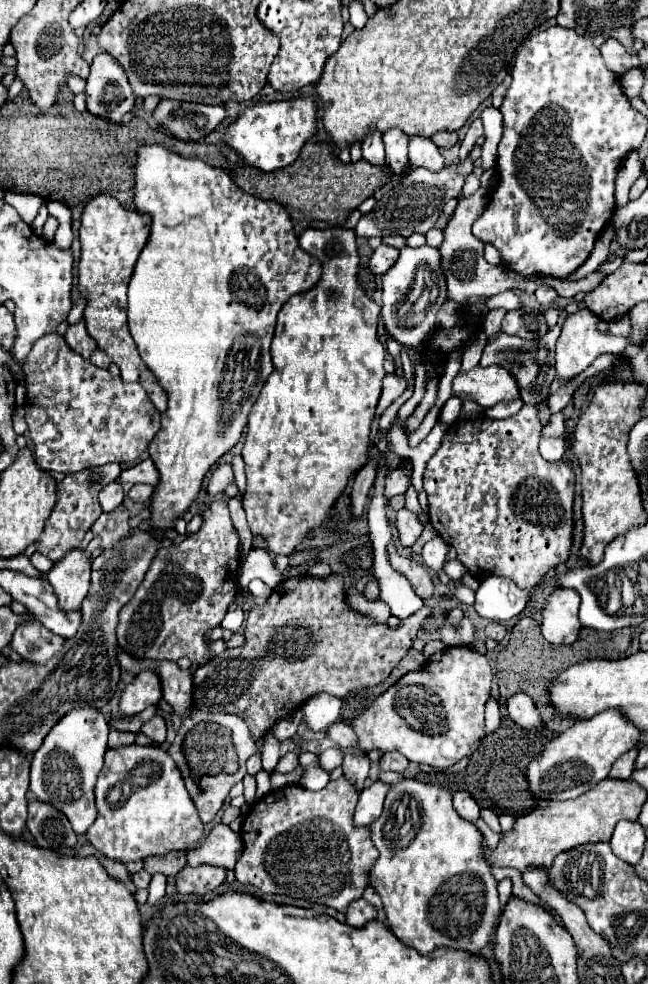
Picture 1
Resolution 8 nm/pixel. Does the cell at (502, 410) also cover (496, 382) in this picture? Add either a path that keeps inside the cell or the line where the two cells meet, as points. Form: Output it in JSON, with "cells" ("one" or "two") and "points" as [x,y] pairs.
{"cells":"two","points":[[486,409],[503,401],[505,401],[506,403],[510,403],[511,401],[517,401],[519,399]]}

